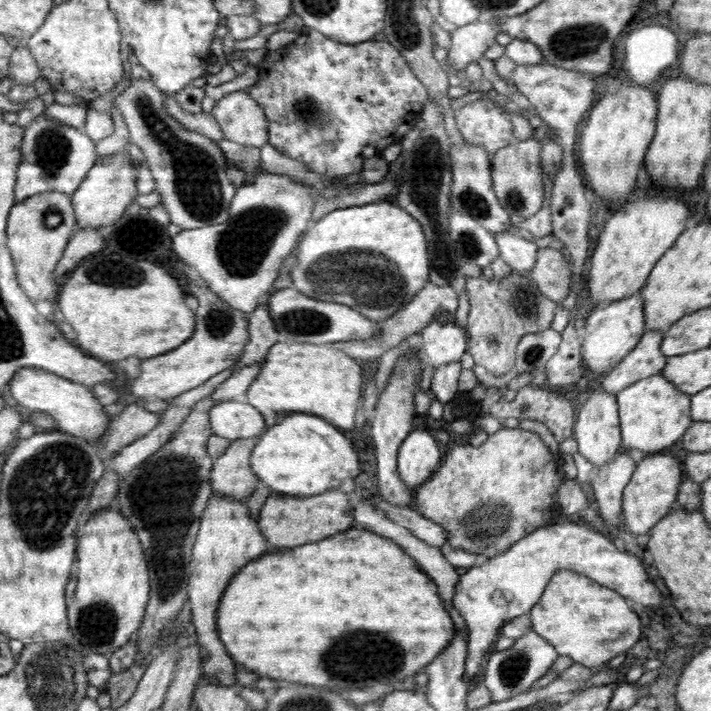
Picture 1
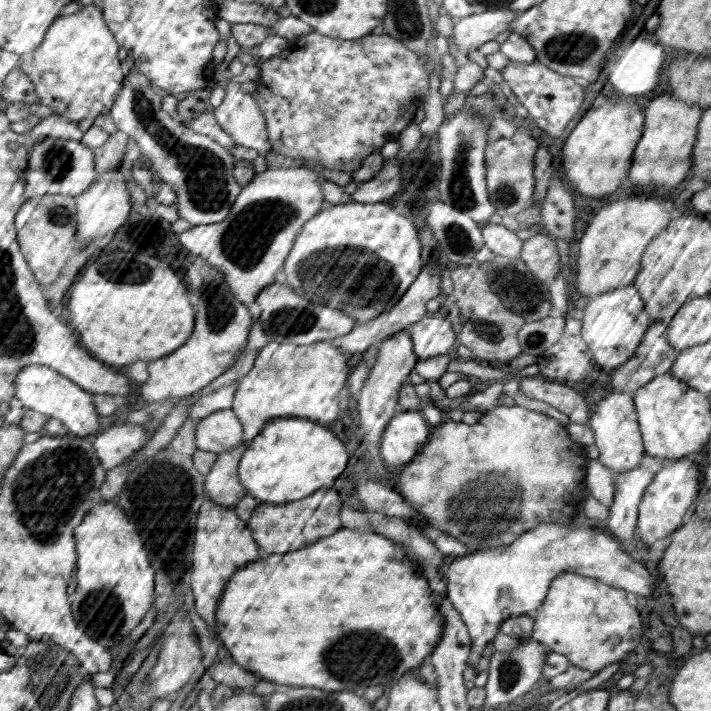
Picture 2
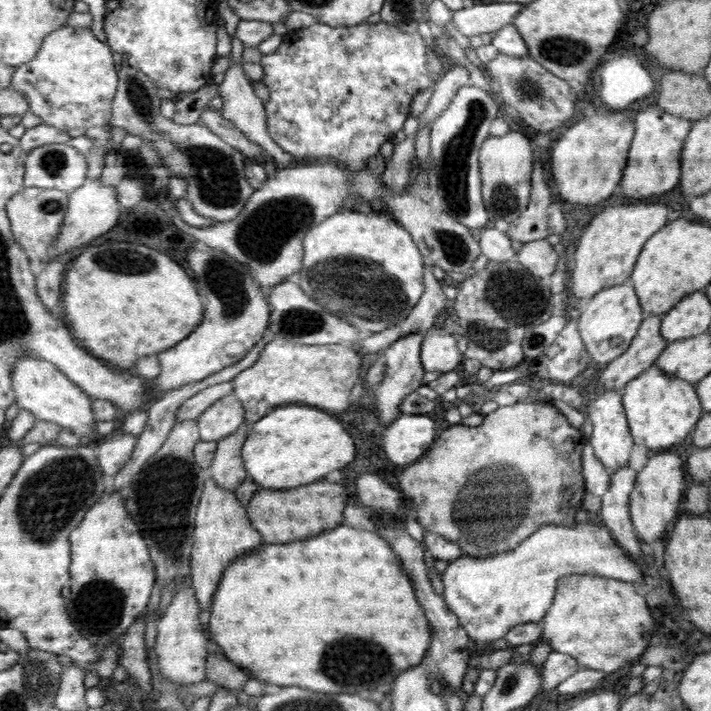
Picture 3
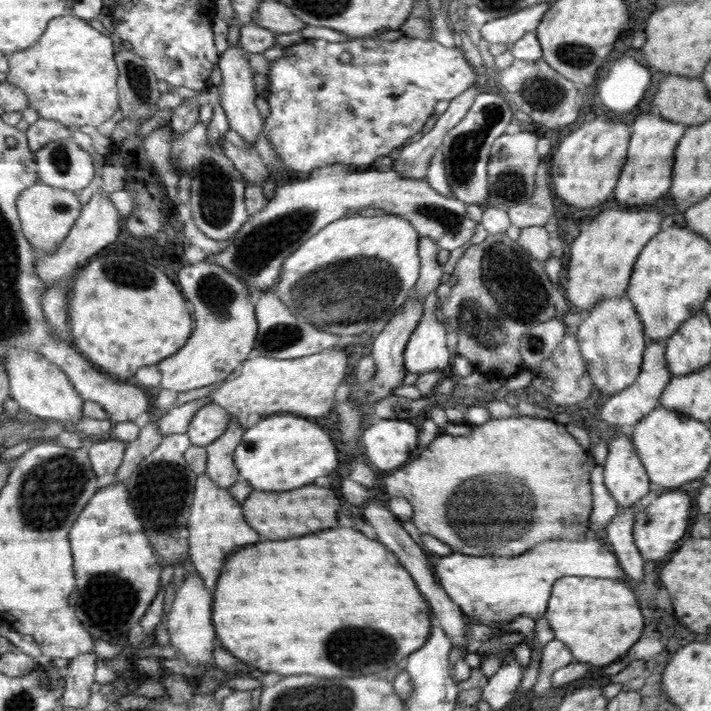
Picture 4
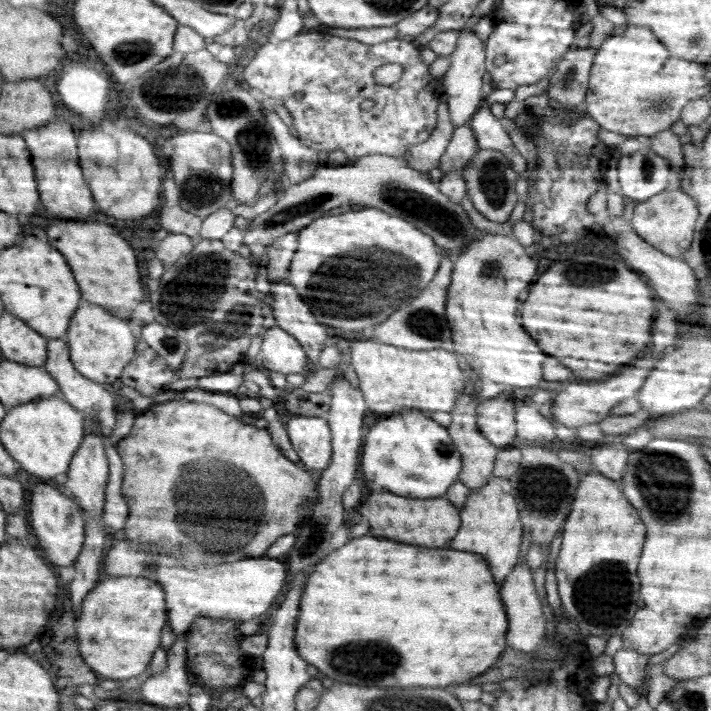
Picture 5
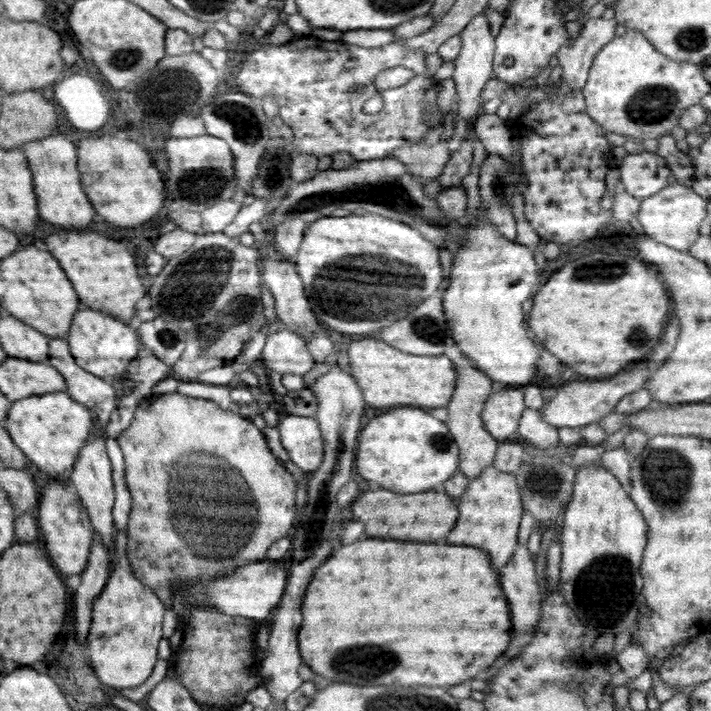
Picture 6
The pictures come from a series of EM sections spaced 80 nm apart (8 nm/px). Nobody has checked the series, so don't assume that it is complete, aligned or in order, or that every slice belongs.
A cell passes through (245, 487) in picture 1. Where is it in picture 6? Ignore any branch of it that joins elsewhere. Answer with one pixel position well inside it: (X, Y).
(476, 449)

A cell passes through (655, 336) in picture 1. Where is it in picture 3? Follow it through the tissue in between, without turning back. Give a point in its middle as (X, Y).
(647, 346)

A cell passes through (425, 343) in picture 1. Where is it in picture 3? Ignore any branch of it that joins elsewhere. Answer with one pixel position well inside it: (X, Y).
(440, 354)

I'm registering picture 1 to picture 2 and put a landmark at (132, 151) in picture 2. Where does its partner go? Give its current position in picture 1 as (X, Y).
(130, 146)

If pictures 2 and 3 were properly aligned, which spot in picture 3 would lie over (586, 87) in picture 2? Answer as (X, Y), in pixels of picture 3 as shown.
(578, 89)

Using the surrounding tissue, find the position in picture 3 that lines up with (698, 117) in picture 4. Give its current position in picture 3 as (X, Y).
(699, 119)

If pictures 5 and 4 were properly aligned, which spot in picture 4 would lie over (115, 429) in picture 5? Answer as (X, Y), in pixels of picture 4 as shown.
(597, 446)

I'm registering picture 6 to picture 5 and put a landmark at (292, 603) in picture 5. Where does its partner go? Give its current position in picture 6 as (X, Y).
(288, 607)

